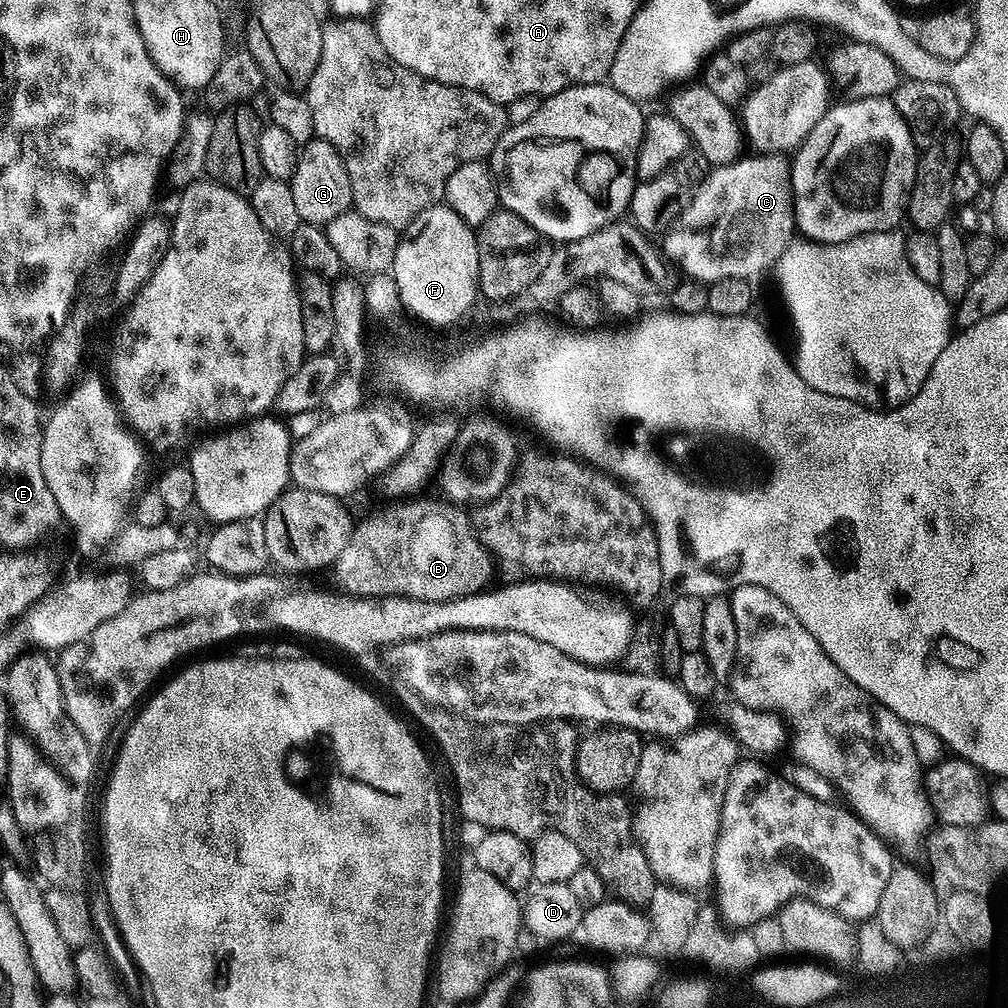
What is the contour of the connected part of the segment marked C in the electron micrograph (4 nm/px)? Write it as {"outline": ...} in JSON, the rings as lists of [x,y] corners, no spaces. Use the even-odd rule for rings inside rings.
{"outline":[[[784,154],[741,155],[733,164],[713,167],[697,183],[687,204],[681,207],[678,218],[673,220],[664,236],[663,255],[669,261],[680,264],[687,279],[692,282],[712,284],[722,278],[748,280],[759,272],[773,267],[796,232],[796,215],[792,213],[792,169]]]}

